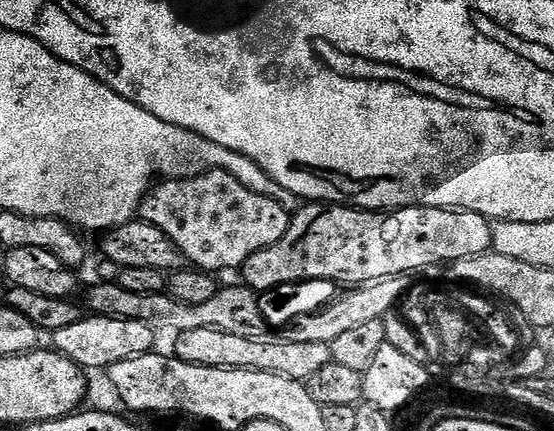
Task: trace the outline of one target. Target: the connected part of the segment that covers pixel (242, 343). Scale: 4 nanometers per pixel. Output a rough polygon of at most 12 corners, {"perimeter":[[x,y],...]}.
{"perimeter":[[180,332],[192,366],[254,368],[303,382],[332,362],[324,342]]}

